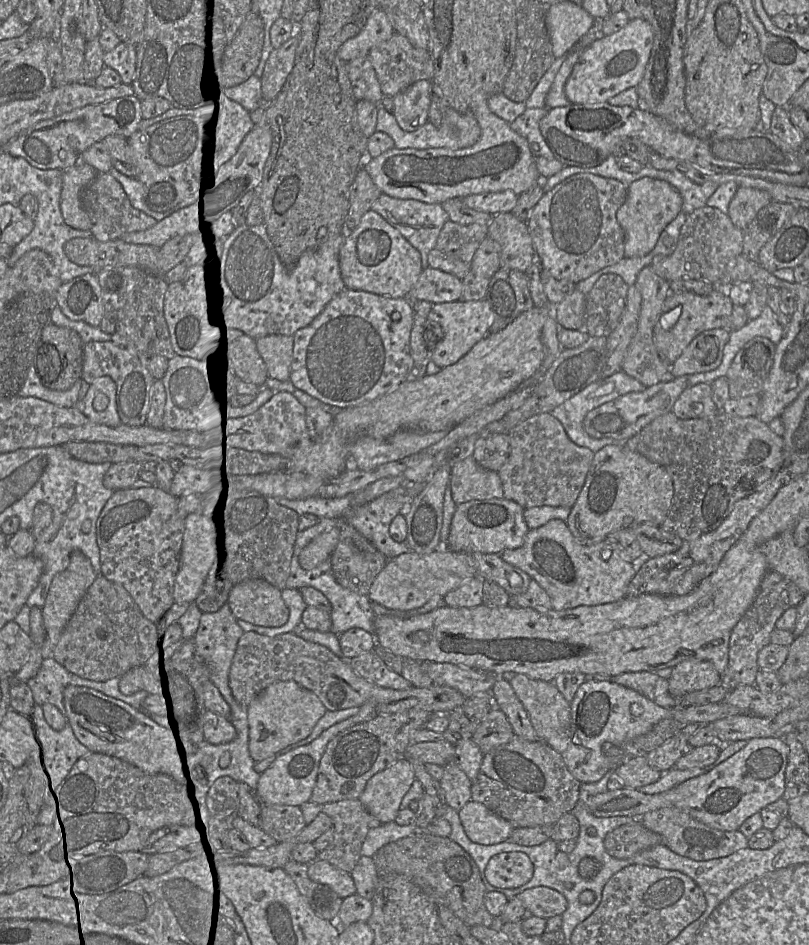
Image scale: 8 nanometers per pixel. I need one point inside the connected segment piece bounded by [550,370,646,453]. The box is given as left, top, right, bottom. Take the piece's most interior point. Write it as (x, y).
(571, 413)

